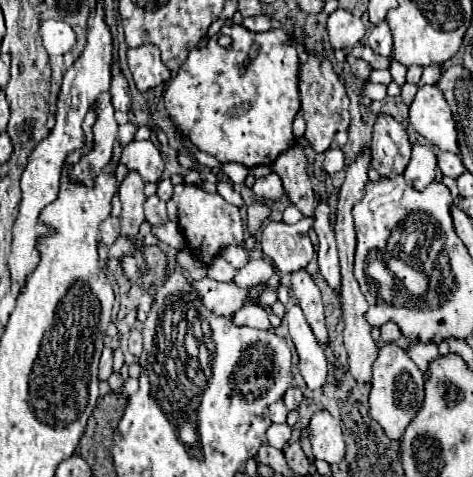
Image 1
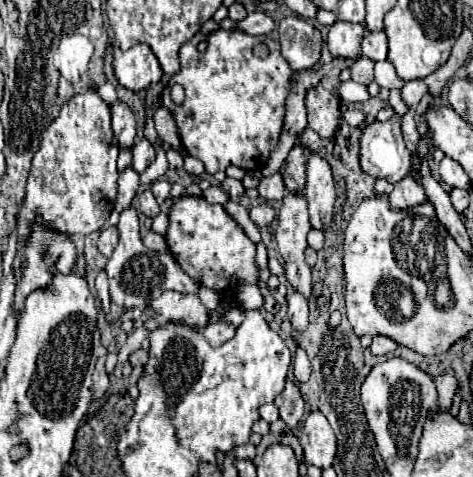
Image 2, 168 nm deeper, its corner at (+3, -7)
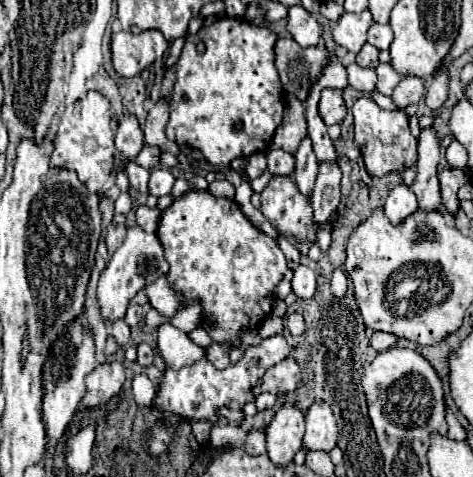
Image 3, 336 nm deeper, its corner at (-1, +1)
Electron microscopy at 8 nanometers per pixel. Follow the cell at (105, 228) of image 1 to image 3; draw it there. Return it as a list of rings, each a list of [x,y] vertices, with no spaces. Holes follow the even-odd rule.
[[[111,224],[107,228],[107,234],[105,234],[105,244],[107,244],[107,250],[109,254],[113,254],[117,250],[117,246],[123,242],[125,238],[125,226],[119,226],[119,224]]]

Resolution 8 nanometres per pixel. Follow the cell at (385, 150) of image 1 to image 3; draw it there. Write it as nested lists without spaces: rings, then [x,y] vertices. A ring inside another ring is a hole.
[[[359,98],[353,106],[353,118],[355,142],[361,148],[361,156],[369,174],[385,176],[417,162],[417,140],[409,132],[409,116],[405,110],[383,110],[371,98]]]

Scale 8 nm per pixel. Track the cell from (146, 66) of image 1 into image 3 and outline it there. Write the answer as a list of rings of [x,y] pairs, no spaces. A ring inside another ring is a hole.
[[[145,30],[141,34],[115,32],[111,42],[113,68],[119,76],[133,78],[155,62],[161,62],[169,50],[169,42],[159,30]]]

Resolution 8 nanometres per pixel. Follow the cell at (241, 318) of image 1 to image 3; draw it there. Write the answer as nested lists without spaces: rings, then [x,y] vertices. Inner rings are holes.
[[[195,328],[193,332],[189,332],[189,338],[201,348],[209,348],[209,344],[213,344],[213,338],[203,328]]]

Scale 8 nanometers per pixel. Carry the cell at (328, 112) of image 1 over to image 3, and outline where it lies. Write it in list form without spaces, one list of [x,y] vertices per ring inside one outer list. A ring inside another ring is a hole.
[[[331,88],[321,90],[319,114],[327,126],[339,124],[345,118],[345,112],[347,112],[347,108],[345,108],[345,102],[341,98],[341,90],[331,90]]]

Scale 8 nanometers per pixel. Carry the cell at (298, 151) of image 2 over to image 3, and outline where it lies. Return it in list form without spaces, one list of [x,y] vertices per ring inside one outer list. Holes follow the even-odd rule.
[[[287,96],[285,98],[285,116],[271,140],[271,148],[281,148],[285,152],[293,152],[293,156],[295,156],[297,144],[301,144],[301,140],[305,136],[307,136],[307,120],[305,120],[303,104],[297,98]]]

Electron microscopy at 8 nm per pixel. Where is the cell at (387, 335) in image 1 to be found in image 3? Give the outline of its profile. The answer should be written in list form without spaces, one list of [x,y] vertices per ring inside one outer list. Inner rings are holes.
[[[375,332],[375,334],[371,336],[371,346],[373,346],[377,352],[383,352],[383,350],[391,348],[395,342],[397,342],[397,336],[395,336],[395,334],[387,334],[387,332]]]

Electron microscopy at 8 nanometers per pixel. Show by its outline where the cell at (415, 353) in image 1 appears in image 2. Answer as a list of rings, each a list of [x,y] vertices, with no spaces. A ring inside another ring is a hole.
[[[453,370],[445,372],[443,376],[437,376],[433,378],[435,384],[437,384],[437,390],[439,390],[439,412],[449,412],[451,404],[453,404],[453,396],[455,396],[455,374]]]

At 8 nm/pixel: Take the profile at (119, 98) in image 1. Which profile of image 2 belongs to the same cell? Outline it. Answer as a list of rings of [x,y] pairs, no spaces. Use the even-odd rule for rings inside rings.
[[[123,102],[111,106],[113,116],[113,136],[119,148],[131,148],[135,144],[135,116],[131,108]]]

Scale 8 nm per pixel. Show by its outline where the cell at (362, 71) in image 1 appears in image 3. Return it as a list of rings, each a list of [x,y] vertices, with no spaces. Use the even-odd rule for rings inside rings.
[[[365,44],[365,46],[361,48],[361,52],[357,54],[357,64],[359,64],[361,68],[377,68],[377,66],[379,66],[377,54],[379,54],[379,50],[377,50],[375,46]]]

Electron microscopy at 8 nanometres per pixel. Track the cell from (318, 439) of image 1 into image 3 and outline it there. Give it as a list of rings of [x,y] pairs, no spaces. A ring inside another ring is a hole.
[[[315,402],[307,414],[305,414],[305,436],[303,436],[303,446],[307,450],[323,450],[331,452],[337,446],[337,420],[325,402]]]

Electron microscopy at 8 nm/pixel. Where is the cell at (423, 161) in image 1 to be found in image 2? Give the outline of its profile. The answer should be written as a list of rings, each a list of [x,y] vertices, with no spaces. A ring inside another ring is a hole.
[[[405,176],[401,182],[395,184],[395,190],[387,196],[391,210],[405,210],[425,202],[425,190],[417,184],[411,176]]]

